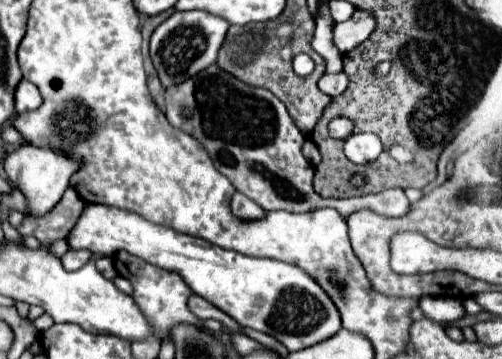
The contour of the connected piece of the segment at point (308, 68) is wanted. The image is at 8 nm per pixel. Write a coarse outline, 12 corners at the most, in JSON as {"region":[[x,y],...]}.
{"region":[[300,54],[292,61],[294,71],[307,76],[315,64],[310,56]]}

